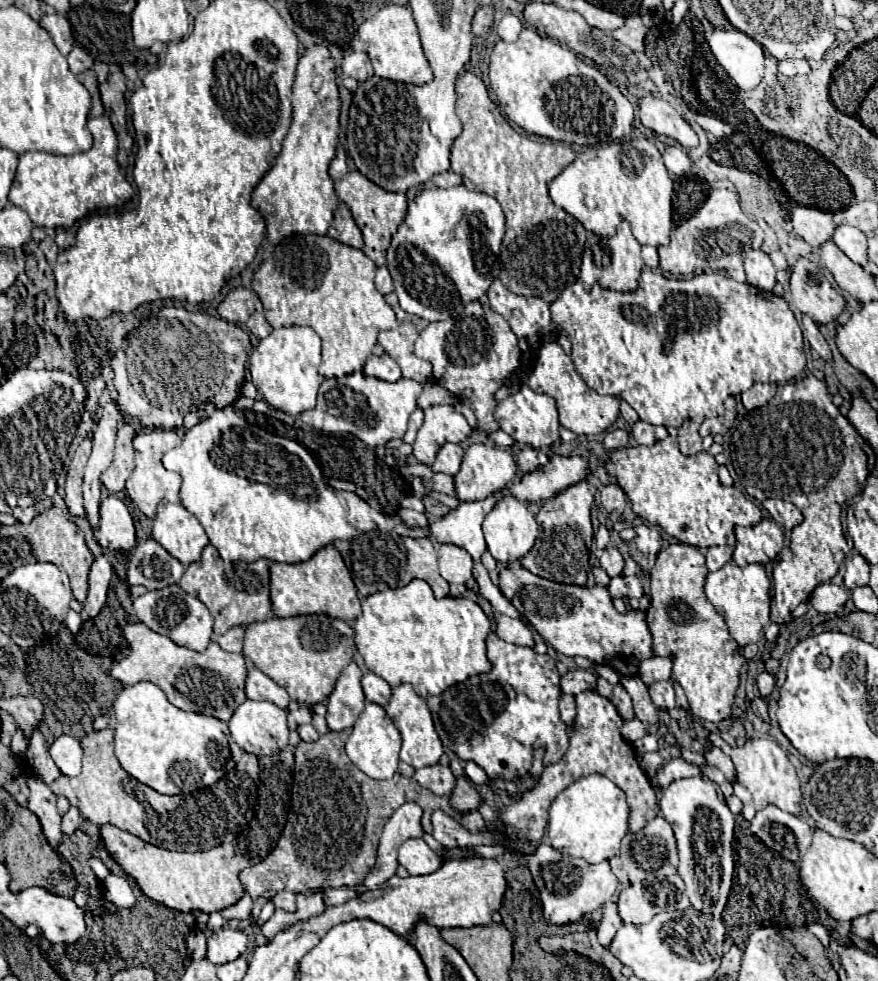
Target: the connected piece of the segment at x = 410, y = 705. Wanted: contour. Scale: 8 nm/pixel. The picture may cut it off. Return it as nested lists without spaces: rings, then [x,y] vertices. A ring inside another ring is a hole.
[[[401,684],[401,686],[393,688],[393,698],[385,706],[385,712],[393,720],[393,724],[401,732],[401,736],[403,736],[403,746],[401,746],[401,754],[399,754],[399,758],[403,762],[413,766],[415,770],[425,768],[425,766],[433,766],[433,764],[439,762],[439,758],[443,754],[443,746],[441,746],[441,740],[439,740],[439,736],[435,732],[431,712],[427,708],[427,702],[421,696],[415,694],[411,684]]]

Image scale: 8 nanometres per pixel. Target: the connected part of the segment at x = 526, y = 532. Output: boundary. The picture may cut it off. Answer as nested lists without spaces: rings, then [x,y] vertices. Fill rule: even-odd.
[[[507,496],[497,502],[497,506],[495,506],[495,510],[491,510],[491,514],[487,514],[487,518],[483,522],[483,532],[485,532],[487,550],[491,552],[491,556],[497,562],[515,562],[515,560],[521,560],[533,548],[539,528],[537,528],[535,518],[527,510],[527,506],[523,506],[519,500],[515,500],[511,496]]]

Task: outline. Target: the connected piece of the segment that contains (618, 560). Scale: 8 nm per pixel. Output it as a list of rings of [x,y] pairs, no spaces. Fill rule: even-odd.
[[[607,546],[607,548],[603,550],[603,554],[601,554],[601,558],[599,558],[599,564],[601,564],[601,568],[603,568],[611,578],[621,576],[621,572],[623,572],[623,556],[619,554],[619,550],[613,548],[613,546]]]

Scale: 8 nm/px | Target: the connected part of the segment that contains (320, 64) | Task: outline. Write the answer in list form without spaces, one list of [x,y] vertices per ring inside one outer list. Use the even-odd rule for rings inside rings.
[[[309,46],[299,58],[297,78],[291,88],[293,122],[283,140],[283,148],[271,170],[253,190],[251,204],[267,222],[267,238],[271,244],[291,234],[327,234],[337,208],[337,194],[327,172],[329,162],[339,146],[339,114],[341,94],[337,86],[335,60],[325,46]]]

